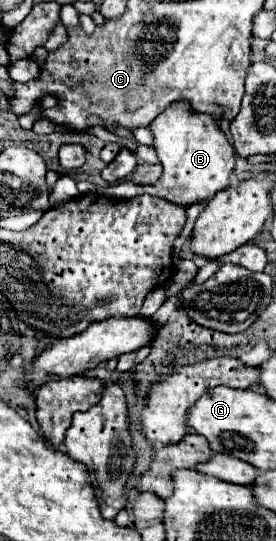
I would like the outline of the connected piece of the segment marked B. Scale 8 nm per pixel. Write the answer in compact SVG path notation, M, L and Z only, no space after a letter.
M188 101L172 103L172 107L164 111L164 115L158 115L154 119L152 133L158 159L164 167L162 177L150 186L140 186L131 181L123 181L114 186L99 186L96 192L100 196L127 200L148 193L170 203L176 203L180 207L190 207L194 203L212 199L212 195L228 187L230 173L234 171L236 165L236 157L232 145L228 143L228 139L224 137L224 133L210 115L192 113Z

